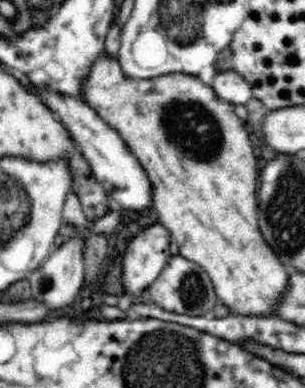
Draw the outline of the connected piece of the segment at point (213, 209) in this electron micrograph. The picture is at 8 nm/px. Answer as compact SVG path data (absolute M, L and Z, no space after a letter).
M101 53L99 59L93 63L91 71L87 73L87 79L83 83L83 100L94 109L94 111L110 126L121 134L123 140L137 161L145 168L145 173L149 176L149 183L153 184L152 210L158 217L158 222L165 226L170 233L170 237L177 241L180 254L189 259L197 266L202 266L213 282L213 287L219 302L229 307L230 311L235 311L239 316L257 316L267 318L275 316L275 309L279 307L289 282L289 269L277 258L271 246L264 240L258 224L258 204L257 204L257 159L253 157L253 145L247 135L247 129L243 121L235 115L232 103L221 99L215 93L212 86L205 84L199 76L183 74L179 72L160 75L156 78L134 79L125 77L122 72L120 62L117 57L108 57L107 53Z

